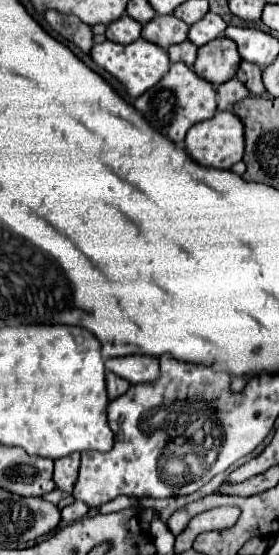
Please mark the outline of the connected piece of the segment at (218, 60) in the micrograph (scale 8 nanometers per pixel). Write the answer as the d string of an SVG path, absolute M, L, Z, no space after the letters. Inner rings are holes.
M216 38L198 48L198 58L194 64L194 72L200 78L206 78L210 84L218 86L236 76L240 64L238 50L230 38Z

